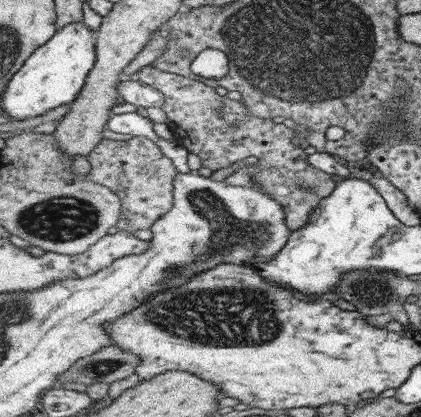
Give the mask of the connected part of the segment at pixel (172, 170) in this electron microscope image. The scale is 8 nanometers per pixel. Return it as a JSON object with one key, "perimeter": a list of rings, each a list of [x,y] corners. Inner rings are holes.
{"perimeter":[[[137,136],[119,140],[115,143],[115,151],[111,151],[111,139],[103,139],[87,157],[91,164],[88,179],[111,188],[123,201],[118,231],[151,230],[155,222],[174,206],[175,177],[180,171],[153,139]]]}

